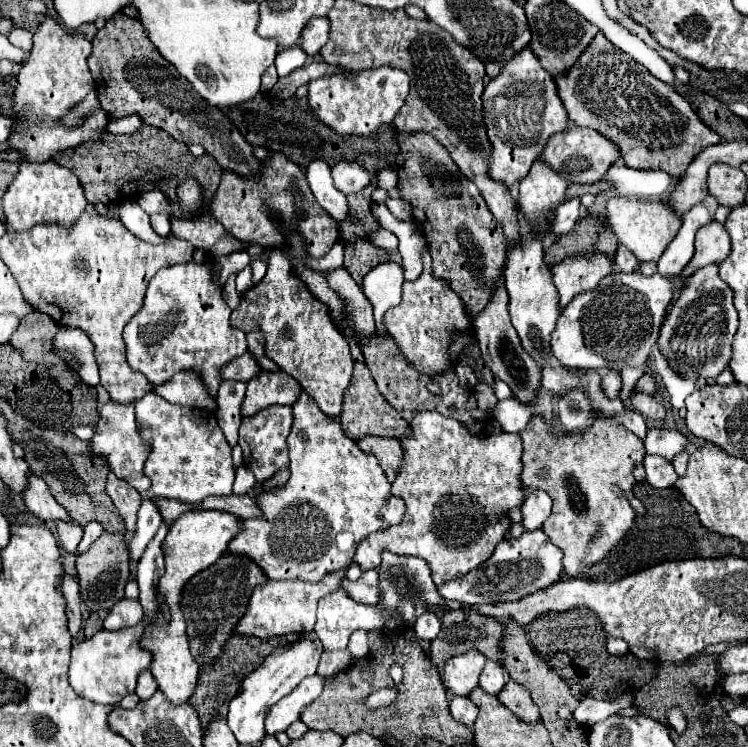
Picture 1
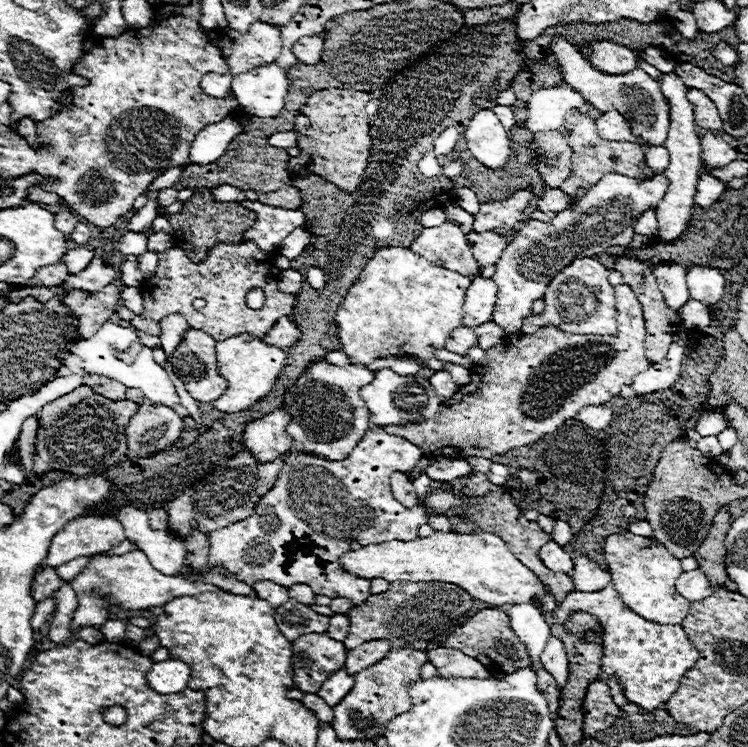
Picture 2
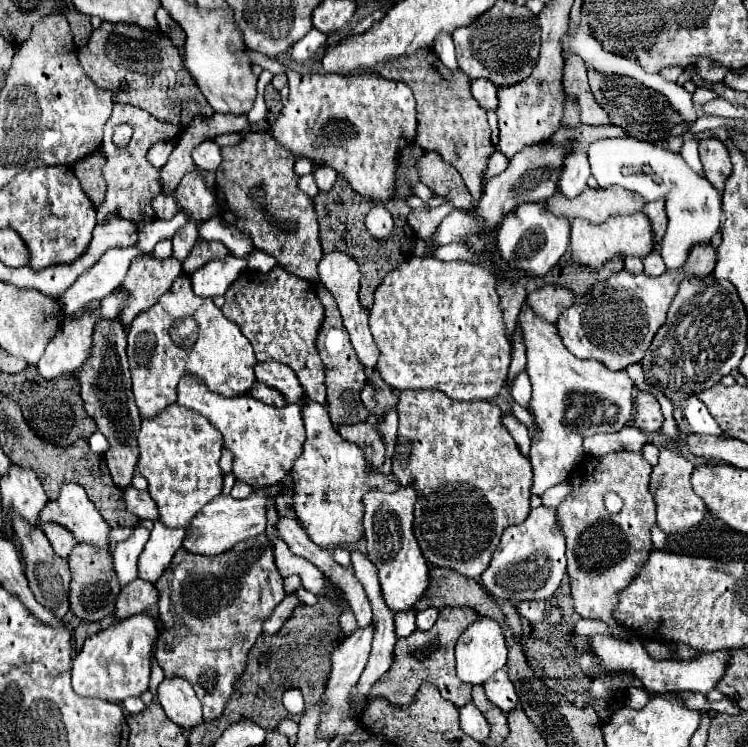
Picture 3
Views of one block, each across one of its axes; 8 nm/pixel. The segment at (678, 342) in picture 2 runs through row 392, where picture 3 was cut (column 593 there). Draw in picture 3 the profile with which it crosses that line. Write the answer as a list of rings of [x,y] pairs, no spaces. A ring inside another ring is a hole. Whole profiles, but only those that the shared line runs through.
[[[590,636],[588,638],[594,654],[602,660],[602,664],[610,670],[610,672],[628,672],[634,674],[636,678],[640,678],[644,682],[644,688],[648,692],[710,692],[716,682],[720,682],[720,678],[726,672],[726,666],[730,664],[730,650],[716,650],[716,652],[702,652],[690,660],[652,660],[648,656],[648,652],[644,650],[642,642],[632,638],[628,642],[616,640],[616,638],[604,638],[604,636]]]

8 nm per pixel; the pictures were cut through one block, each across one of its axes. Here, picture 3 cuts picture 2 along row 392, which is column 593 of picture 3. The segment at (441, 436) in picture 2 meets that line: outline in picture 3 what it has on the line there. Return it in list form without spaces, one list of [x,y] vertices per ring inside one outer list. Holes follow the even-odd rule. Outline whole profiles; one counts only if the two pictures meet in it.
[[[618,450],[606,456],[584,456],[570,472],[568,484],[572,492],[558,506],[558,522],[566,536],[568,576],[572,586],[574,608],[582,618],[602,620],[616,638],[636,638],[626,626],[612,620],[616,596],[632,582],[650,554],[650,528],[656,524],[656,504],[648,490],[652,466],[640,452]],[[616,492],[624,500],[620,514],[608,514],[604,494]]]

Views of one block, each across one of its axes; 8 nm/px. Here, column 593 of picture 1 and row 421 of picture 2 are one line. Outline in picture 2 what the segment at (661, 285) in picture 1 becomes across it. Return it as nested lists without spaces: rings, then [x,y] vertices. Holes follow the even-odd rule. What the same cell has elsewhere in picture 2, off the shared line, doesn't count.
[[[326,360],[312,362],[296,380],[292,390],[284,394],[282,408],[292,416],[286,432],[296,440],[292,448],[324,456],[326,460],[348,458],[352,448],[370,428],[368,408],[358,408],[358,388],[370,384],[372,378],[374,372],[368,370],[364,364],[334,366]]]

